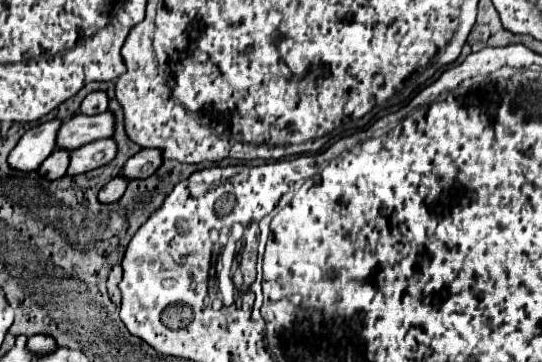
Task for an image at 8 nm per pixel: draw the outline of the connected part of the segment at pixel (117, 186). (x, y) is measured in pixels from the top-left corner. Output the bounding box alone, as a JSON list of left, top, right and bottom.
[97,176,127,204]

